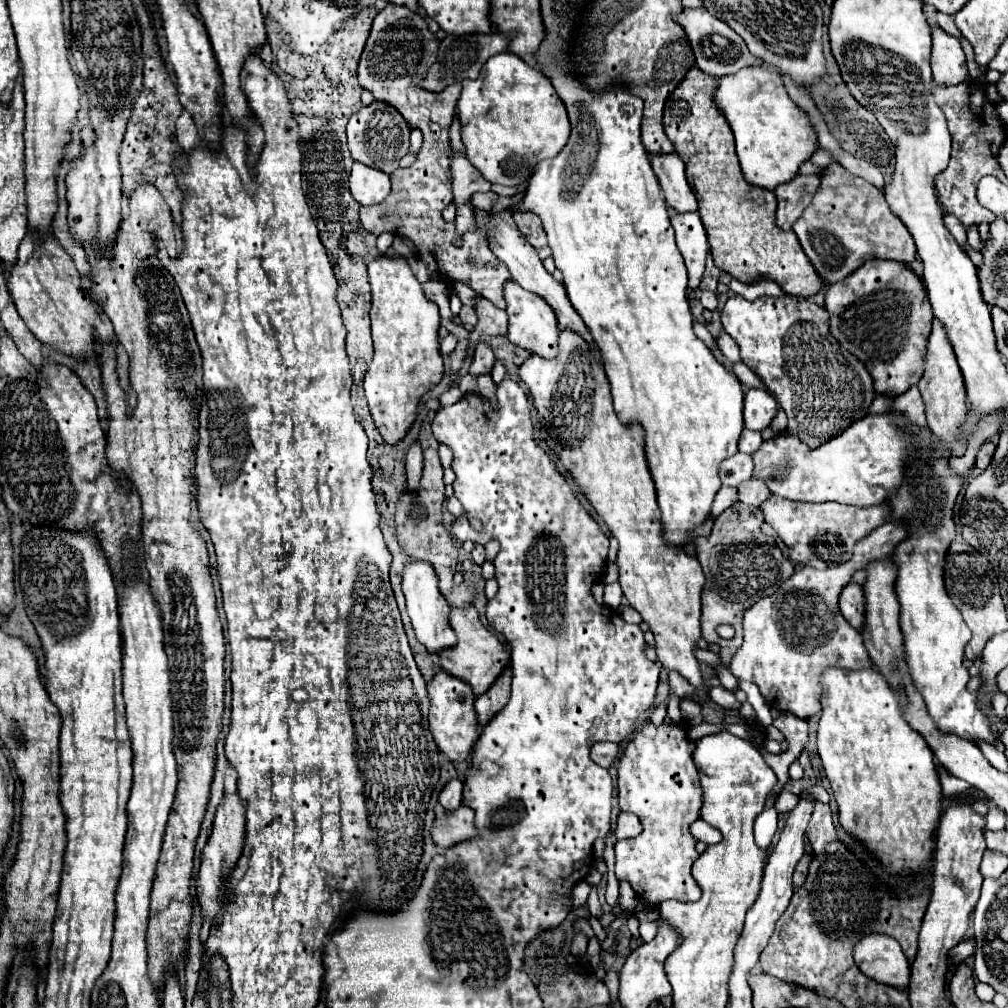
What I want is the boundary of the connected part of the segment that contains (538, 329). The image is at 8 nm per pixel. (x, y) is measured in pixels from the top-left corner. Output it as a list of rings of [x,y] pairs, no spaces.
[[[509,279],[505,283],[503,293],[505,293],[505,301],[507,301],[507,313],[509,313],[509,333],[507,333],[509,341],[531,353],[545,357],[545,359],[555,357],[559,327],[557,327],[557,317],[553,315],[551,305],[543,297],[537,297],[535,293],[521,289],[521,285],[517,285],[513,279]]]

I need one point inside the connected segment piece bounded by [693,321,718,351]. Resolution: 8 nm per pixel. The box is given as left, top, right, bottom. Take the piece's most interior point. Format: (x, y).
(701, 330)

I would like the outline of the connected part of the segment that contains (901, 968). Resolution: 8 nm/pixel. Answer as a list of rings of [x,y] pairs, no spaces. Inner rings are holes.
[[[887,935],[863,937],[855,947],[855,963],[869,979],[895,987],[907,989],[911,981],[911,969],[901,945]]]

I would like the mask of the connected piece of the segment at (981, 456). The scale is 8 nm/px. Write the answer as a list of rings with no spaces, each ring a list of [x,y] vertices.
[[[985,441],[983,445],[981,445],[981,449],[979,449],[979,453],[977,453],[977,467],[979,469],[987,469],[987,465],[989,465],[989,461],[991,461],[991,457],[993,457],[993,453],[995,453],[995,443],[993,441]]]

